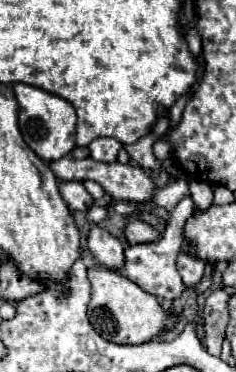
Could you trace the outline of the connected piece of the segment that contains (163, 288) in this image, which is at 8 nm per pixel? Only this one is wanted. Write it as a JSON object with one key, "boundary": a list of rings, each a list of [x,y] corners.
{"boundary":[[[183,197],[177,207],[171,211],[169,215],[169,221],[167,221],[167,227],[163,231],[163,237],[159,241],[153,241],[153,243],[139,243],[139,245],[129,245],[125,247],[125,267],[121,267],[121,271],[117,271],[119,275],[127,277],[129,281],[137,283],[143,291],[151,293],[151,295],[157,295],[161,299],[167,299],[167,301],[173,301],[177,299],[185,285],[181,281],[181,275],[175,267],[175,261],[177,261],[177,255],[181,251],[181,225],[185,223],[185,219],[193,213],[193,199],[191,197]]]}

